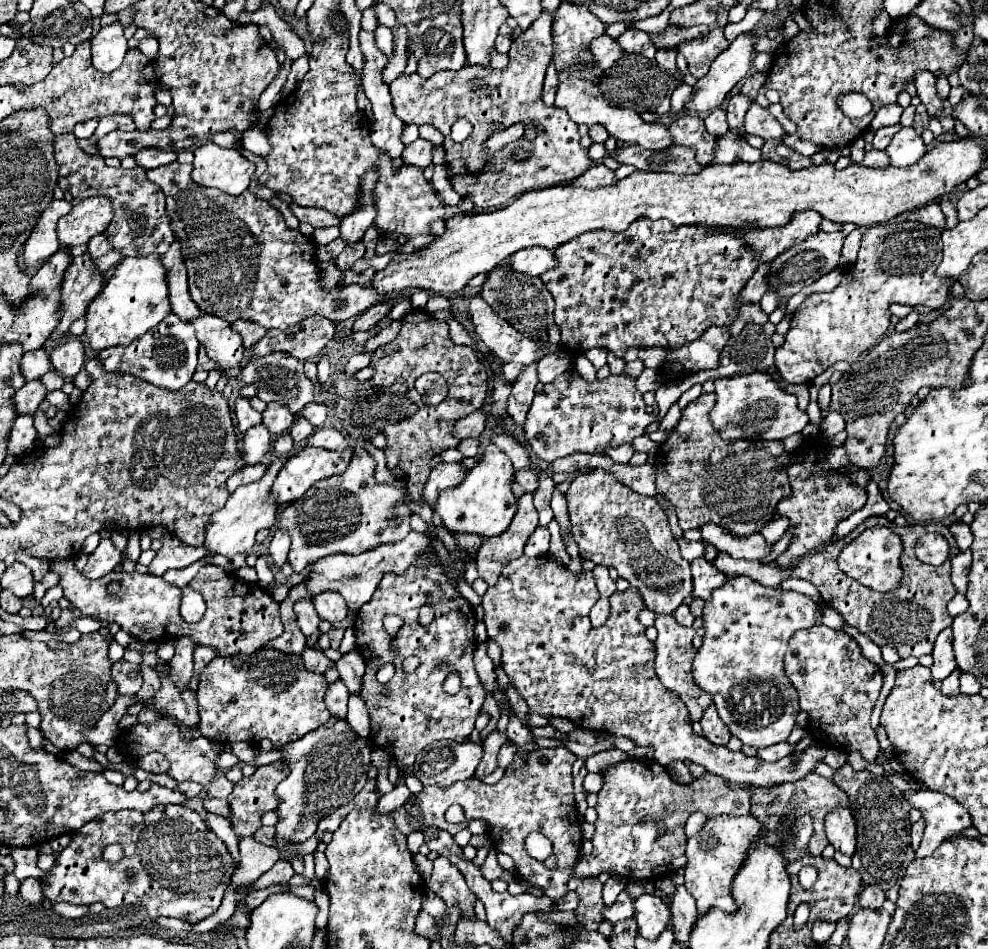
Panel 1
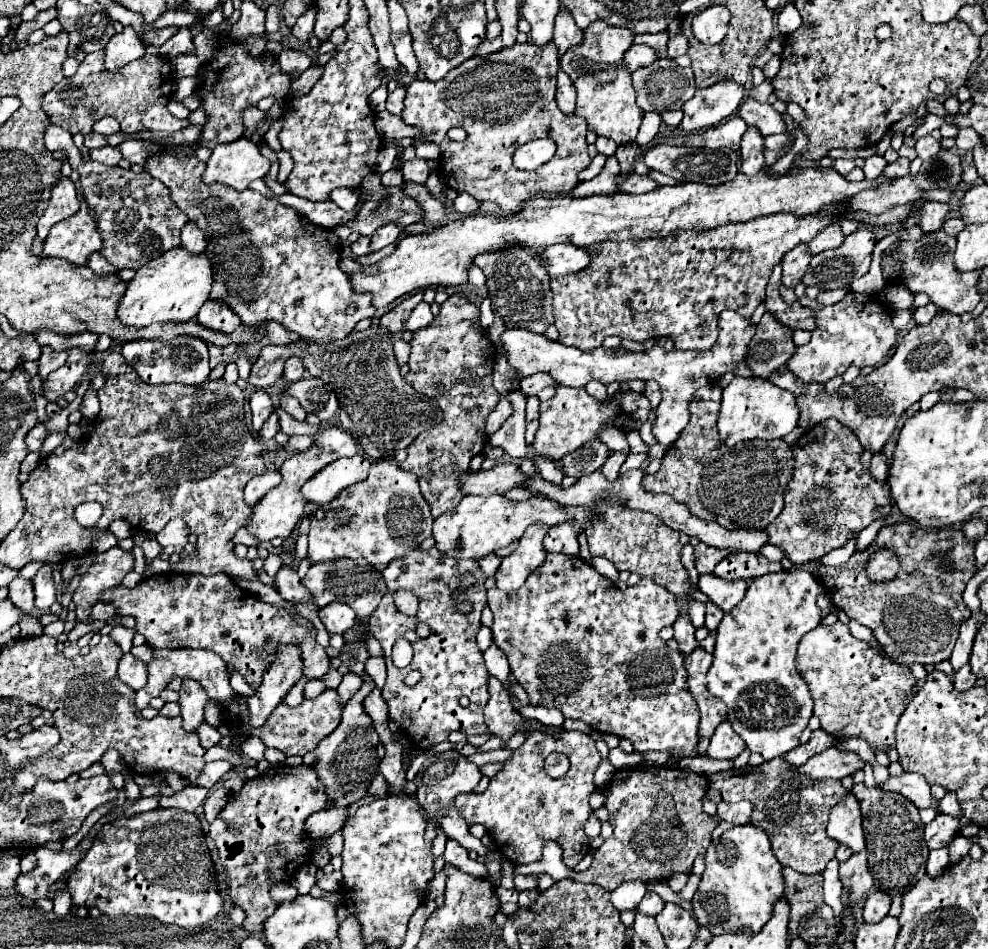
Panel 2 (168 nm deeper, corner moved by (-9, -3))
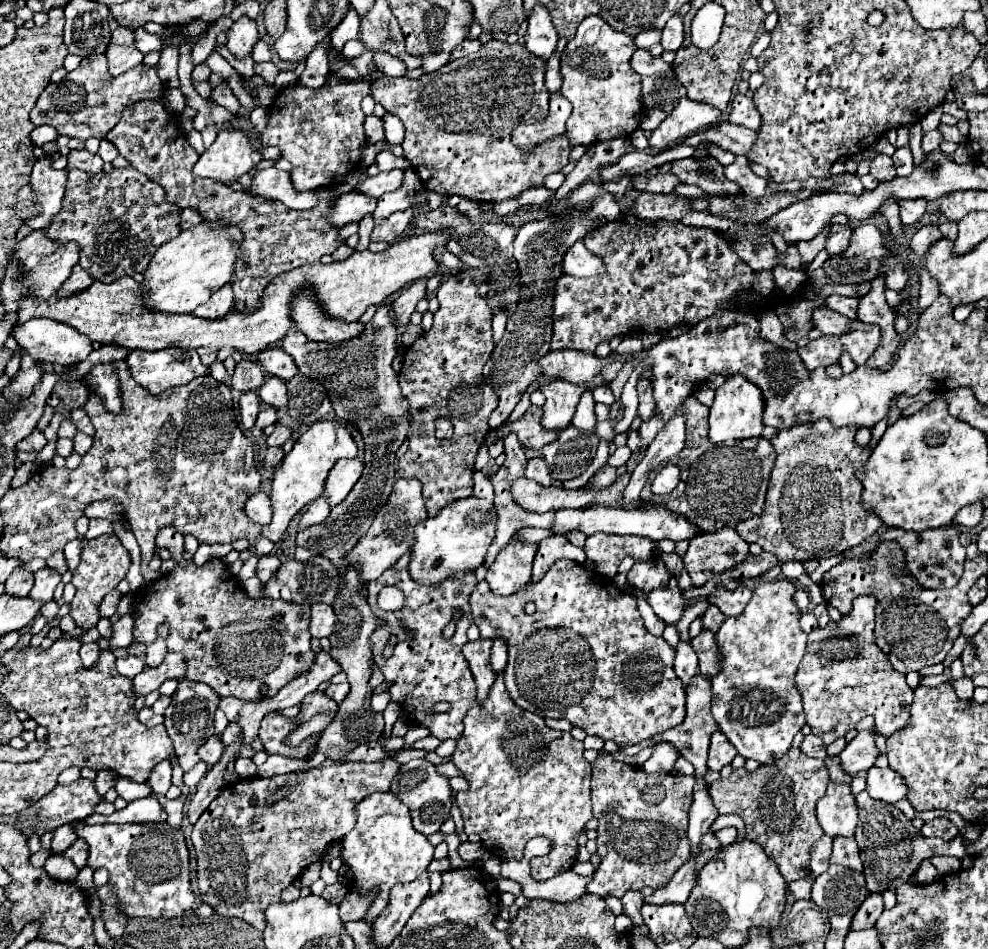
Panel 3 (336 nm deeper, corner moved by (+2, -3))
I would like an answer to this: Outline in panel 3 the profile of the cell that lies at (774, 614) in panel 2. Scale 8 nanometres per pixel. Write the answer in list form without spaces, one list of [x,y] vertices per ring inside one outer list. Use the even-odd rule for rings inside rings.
[[[789,580],[757,584],[745,614],[727,618],[717,632],[723,668],[711,678],[713,718],[737,752],[759,764],[773,764],[783,758],[795,734],[805,726],[795,672],[805,654],[807,634],[801,630],[801,610],[793,602],[793,594],[795,584]]]

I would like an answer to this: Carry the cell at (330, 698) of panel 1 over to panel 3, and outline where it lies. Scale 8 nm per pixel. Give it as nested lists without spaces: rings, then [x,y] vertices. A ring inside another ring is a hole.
[[[345,682],[345,684],[331,684],[327,690],[325,690],[325,694],[329,696],[329,698],[333,698],[335,702],[341,702],[345,696],[347,696],[347,692],[349,692],[349,684]]]

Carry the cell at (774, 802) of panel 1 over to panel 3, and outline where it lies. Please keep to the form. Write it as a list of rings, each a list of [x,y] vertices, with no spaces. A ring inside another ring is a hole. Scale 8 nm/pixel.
[[[793,746],[775,764],[759,766],[755,772],[739,768],[729,778],[713,782],[709,794],[721,814],[739,814],[745,820],[747,838],[757,842],[765,854],[777,862],[787,882],[793,882],[809,874],[811,846],[823,836],[815,818],[815,804],[825,794],[827,784],[829,774],[823,760],[809,758]]]

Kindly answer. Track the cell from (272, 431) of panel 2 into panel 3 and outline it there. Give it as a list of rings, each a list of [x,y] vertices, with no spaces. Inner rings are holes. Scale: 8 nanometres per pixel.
[[[263,406],[263,410],[261,410],[259,416],[257,416],[255,426],[257,426],[259,430],[263,430],[265,426],[271,426],[271,424],[275,424],[275,422],[277,422],[277,410],[275,410],[273,406]]]

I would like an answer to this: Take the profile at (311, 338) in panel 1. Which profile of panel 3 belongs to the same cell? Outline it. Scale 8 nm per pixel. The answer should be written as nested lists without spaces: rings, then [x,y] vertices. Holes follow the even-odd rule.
[[[241,360],[235,366],[235,374],[231,376],[231,388],[239,390],[239,392],[247,392],[247,390],[257,390],[263,382],[263,370],[259,366],[259,362],[251,362],[251,360]]]

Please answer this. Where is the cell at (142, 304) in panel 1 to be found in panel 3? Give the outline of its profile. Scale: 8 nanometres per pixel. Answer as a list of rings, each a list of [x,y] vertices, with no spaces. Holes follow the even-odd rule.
[[[203,222],[189,230],[183,230],[175,240],[165,242],[153,256],[149,270],[145,270],[145,304],[165,314],[191,314],[199,304],[207,302],[209,296],[225,286],[237,262],[243,232],[227,222]]]

